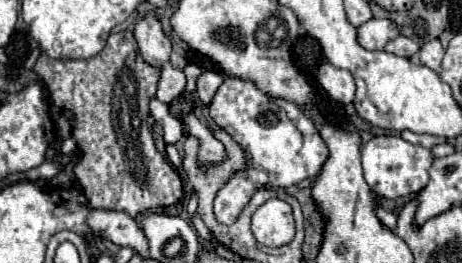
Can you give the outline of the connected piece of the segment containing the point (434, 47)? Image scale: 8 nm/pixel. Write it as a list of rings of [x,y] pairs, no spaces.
[[[437,38],[425,42],[425,44],[421,46],[421,50],[419,50],[421,64],[425,64],[427,68],[431,68],[431,70],[435,70],[435,72],[439,72],[439,68],[441,68],[443,54],[445,54],[445,50],[443,50],[443,46],[441,46],[441,42],[439,42]]]

